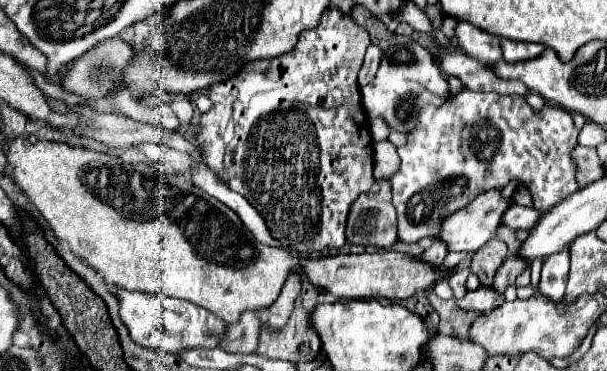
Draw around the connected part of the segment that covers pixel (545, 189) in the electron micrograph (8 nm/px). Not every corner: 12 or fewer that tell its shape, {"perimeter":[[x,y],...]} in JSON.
{"perimeter":[[465,88],[423,106],[391,178],[399,240],[511,180],[579,188],[569,110]]}

